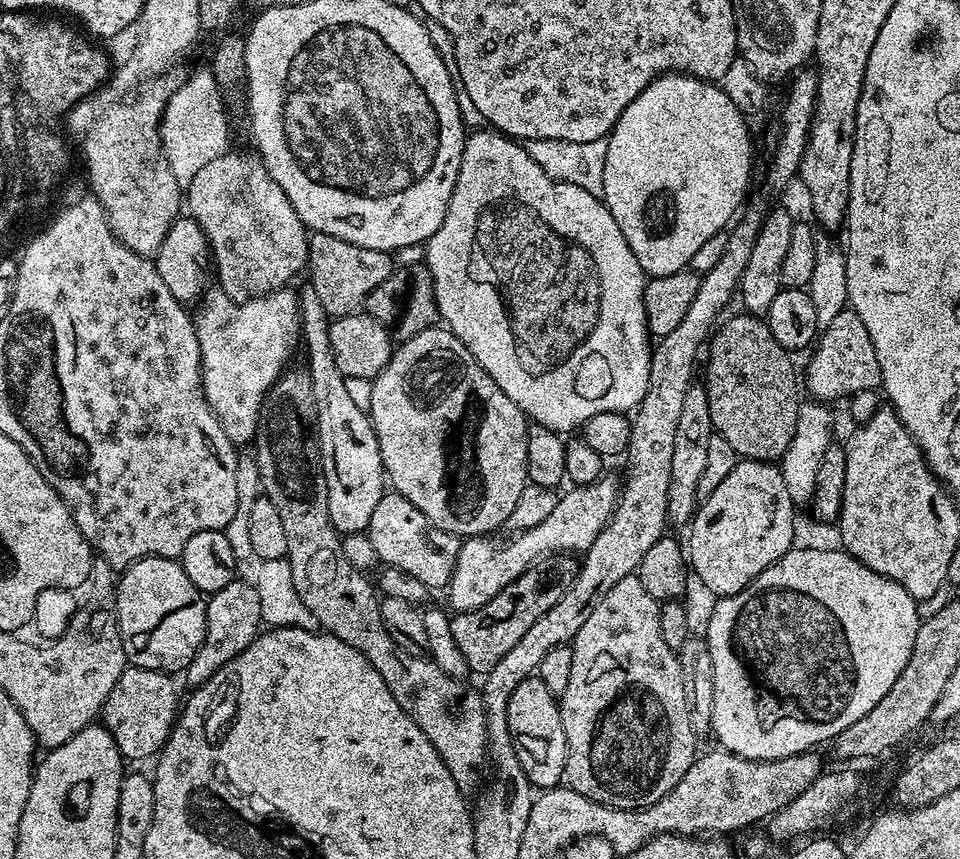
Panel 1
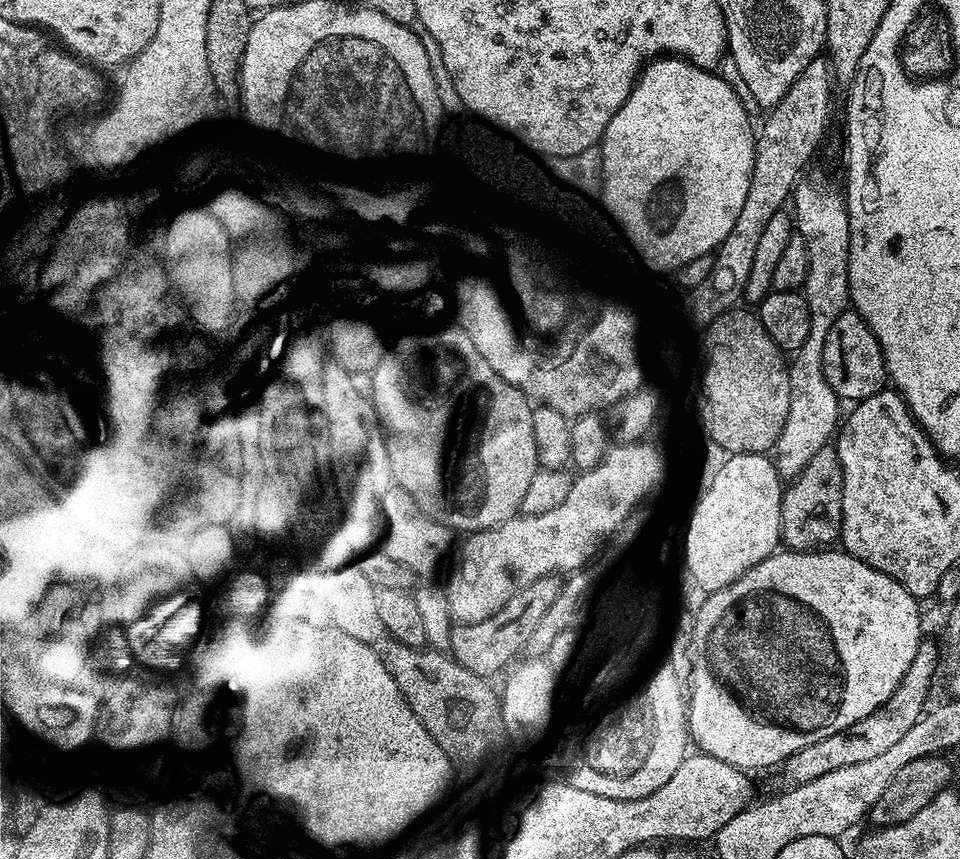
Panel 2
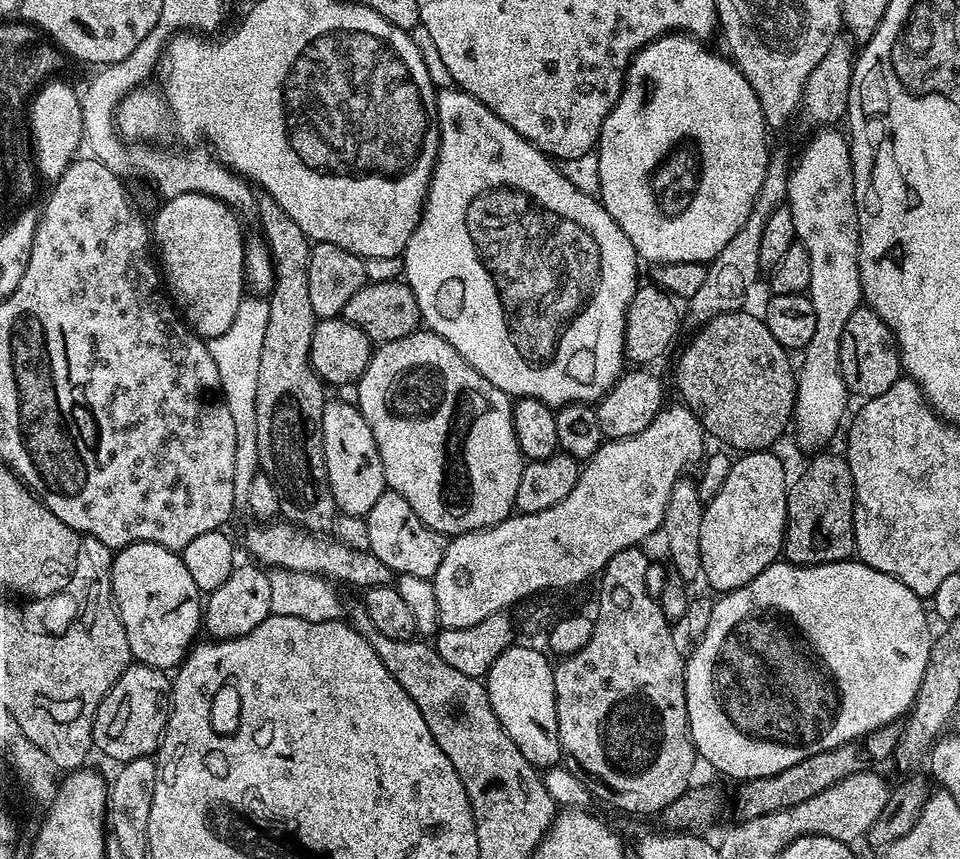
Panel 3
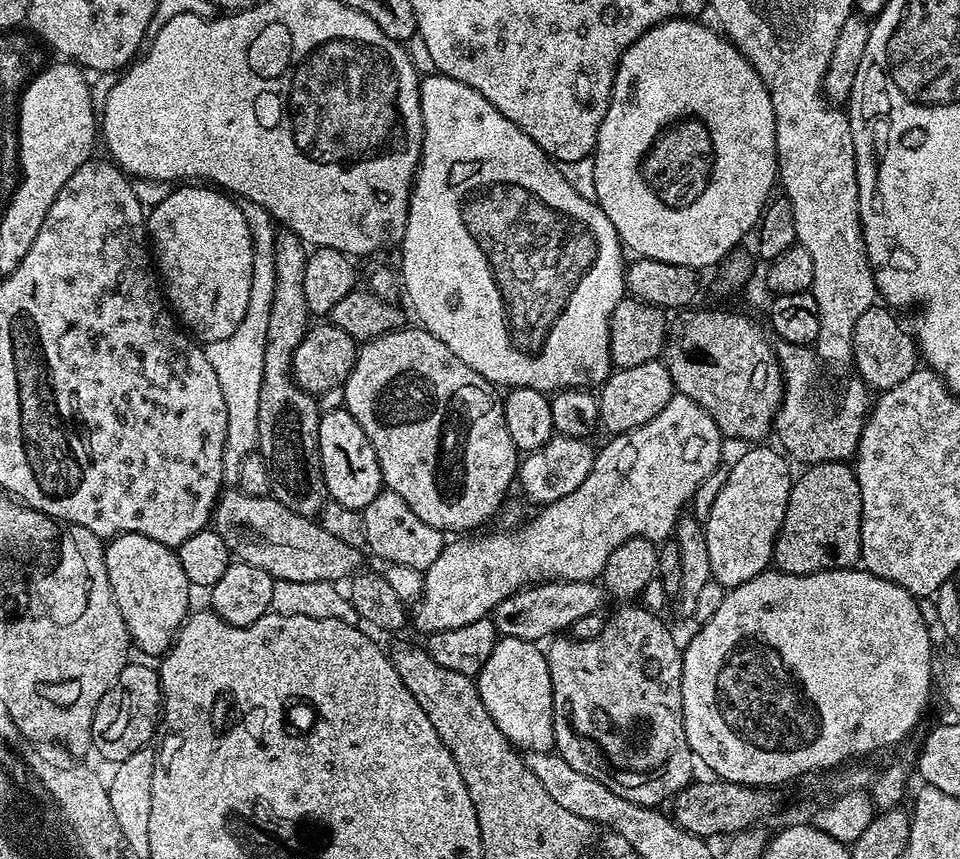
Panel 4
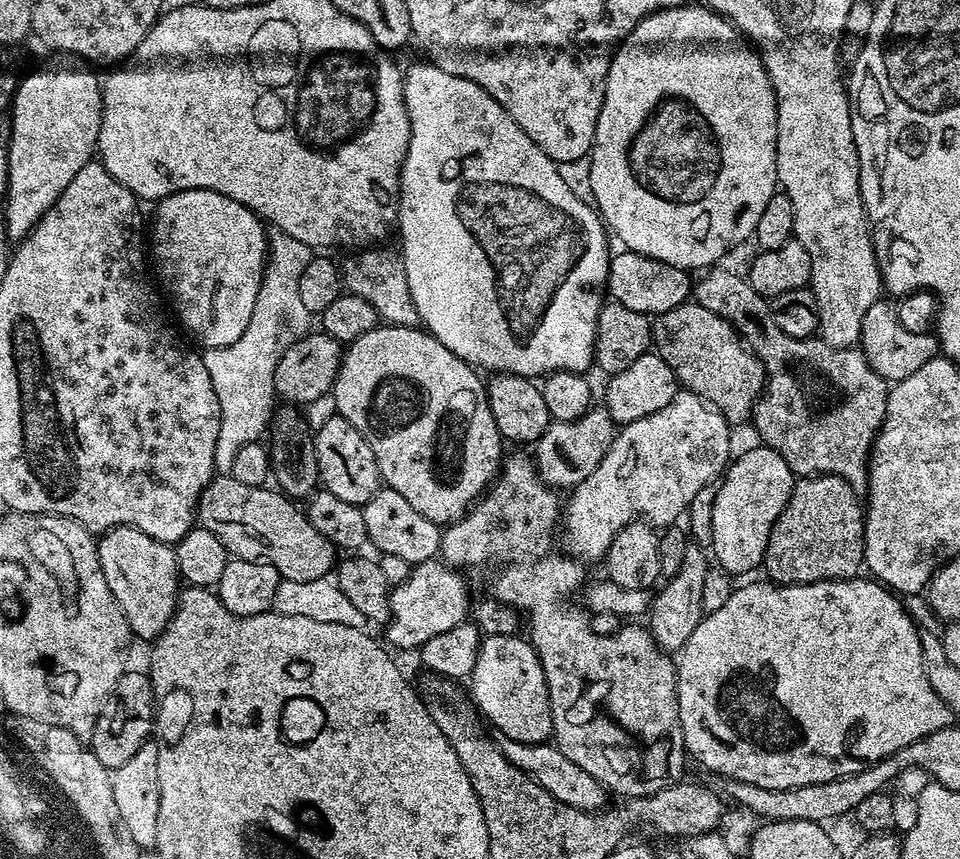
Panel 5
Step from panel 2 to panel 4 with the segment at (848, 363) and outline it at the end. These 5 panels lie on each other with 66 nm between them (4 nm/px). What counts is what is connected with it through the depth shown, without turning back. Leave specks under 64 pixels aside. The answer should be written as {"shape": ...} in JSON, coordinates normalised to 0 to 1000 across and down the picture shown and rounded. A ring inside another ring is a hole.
{"shape":[[[910,356],[890,375],[888,424],[892,428],[891,437],[908,454],[935,449],[940,440],[948,440],[956,427],[956,402],[951,388],[947,383],[945,386],[928,366],[924,357]]]}

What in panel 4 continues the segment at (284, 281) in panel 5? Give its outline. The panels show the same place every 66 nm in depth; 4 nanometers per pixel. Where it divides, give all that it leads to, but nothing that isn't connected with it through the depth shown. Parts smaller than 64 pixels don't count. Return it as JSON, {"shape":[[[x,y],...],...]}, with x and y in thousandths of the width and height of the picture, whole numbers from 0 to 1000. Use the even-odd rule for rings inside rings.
{"shape":[[[251,232],[249,234],[252,249],[256,249],[256,258],[260,263],[263,285],[265,286],[265,319],[260,333],[260,353],[256,356],[256,370],[248,375],[248,384],[240,389],[240,393],[219,396],[211,402],[219,426],[223,426],[223,437],[227,440],[227,449],[231,449],[231,463],[235,467],[235,524],[232,525],[231,540],[234,555],[249,555],[252,538],[264,530],[269,522],[269,466],[273,463],[273,428],[277,426],[277,384],[281,384],[281,359],[285,356],[285,335],[288,333],[288,271],[290,260],[269,235]]]}

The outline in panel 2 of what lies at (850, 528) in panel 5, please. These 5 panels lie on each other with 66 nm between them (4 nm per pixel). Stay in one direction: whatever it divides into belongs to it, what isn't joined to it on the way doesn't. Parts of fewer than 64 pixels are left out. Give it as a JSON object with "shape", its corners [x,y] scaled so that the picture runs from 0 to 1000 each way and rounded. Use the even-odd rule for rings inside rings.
{"shape":[[[864,519],[852,524],[852,529],[838,546],[835,553],[820,565],[817,575],[817,622],[816,632],[826,643],[849,643],[861,639],[876,627],[875,618],[879,612],[877,582],[879,580],[879,548],[874,525]]]}

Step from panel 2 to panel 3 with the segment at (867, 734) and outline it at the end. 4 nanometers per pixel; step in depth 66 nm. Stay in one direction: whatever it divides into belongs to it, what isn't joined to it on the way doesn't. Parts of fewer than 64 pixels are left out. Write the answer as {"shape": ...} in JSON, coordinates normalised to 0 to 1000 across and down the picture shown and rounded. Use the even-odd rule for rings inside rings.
{"shape":[[[922,843],[913,852],[904,853],[895,864],[883,861],[871,871],[846,878],[844,882],[835,882],[835,887],[827,887],[827,892],[822,892],[821,895],[810,896],[810,901],[768,912],[767,923],[763,927],[763,945],[767,949],[766,953],[773,956],[794,952],[794,948],[806,948],[810,943],[831,938],[831,934],[840,934],[840,929],[856,924],[856,920],[873,912],[877,906],[885,906],[885,901],[905,898],[911,891],[908,889],[911,885],[924,886],[930,879],[938,861],[938,853],[939,849],[933,843]]]}

